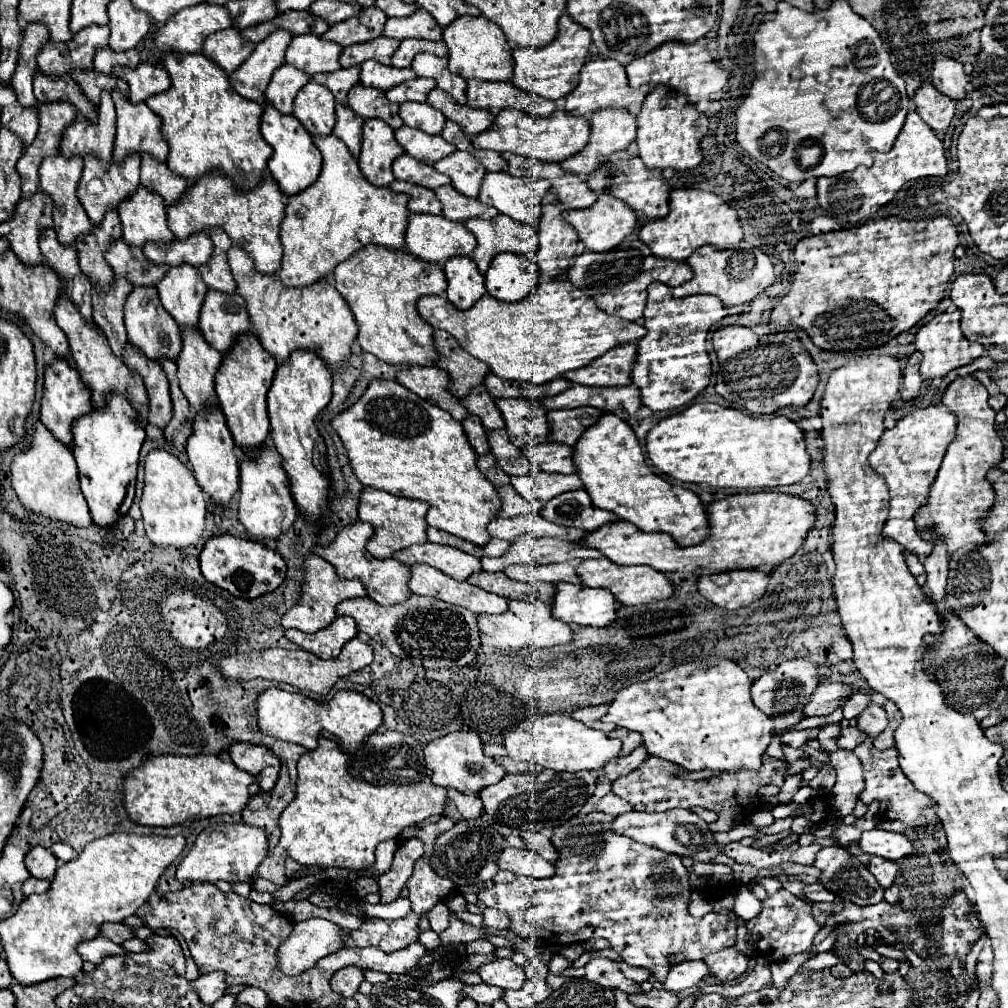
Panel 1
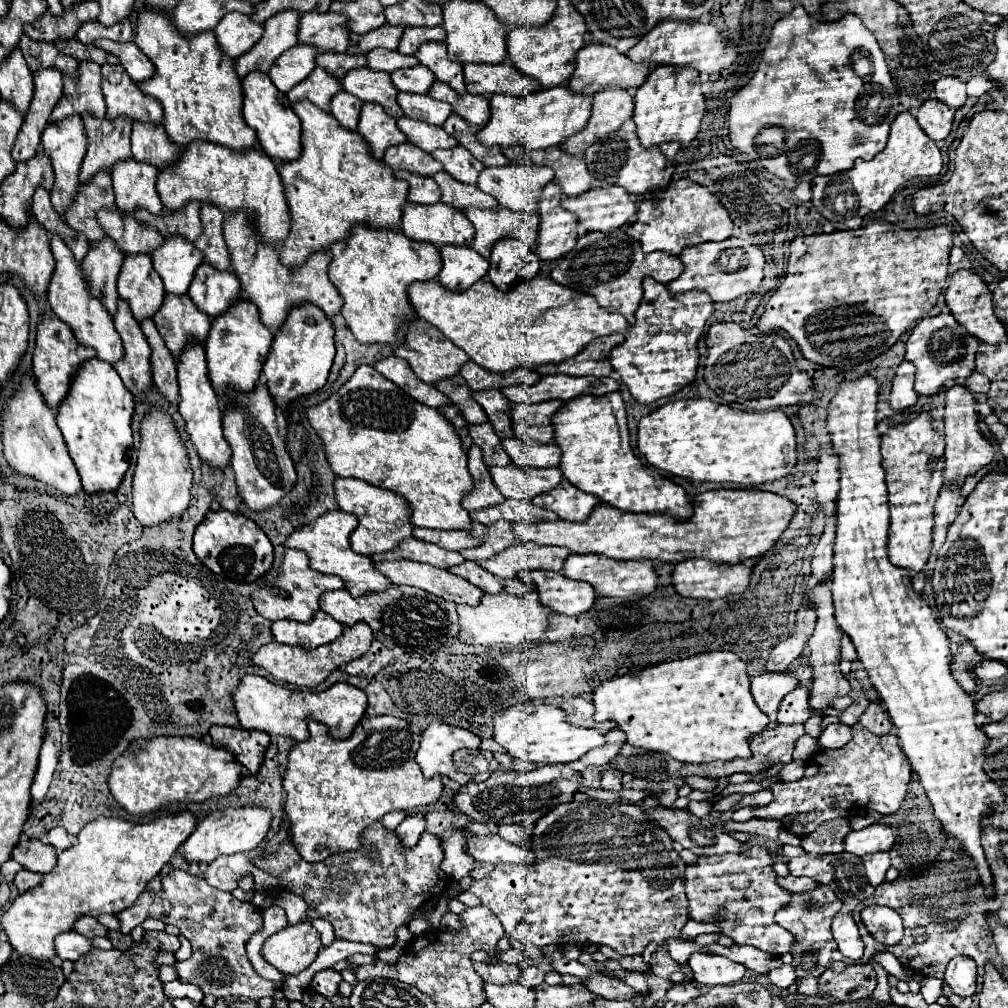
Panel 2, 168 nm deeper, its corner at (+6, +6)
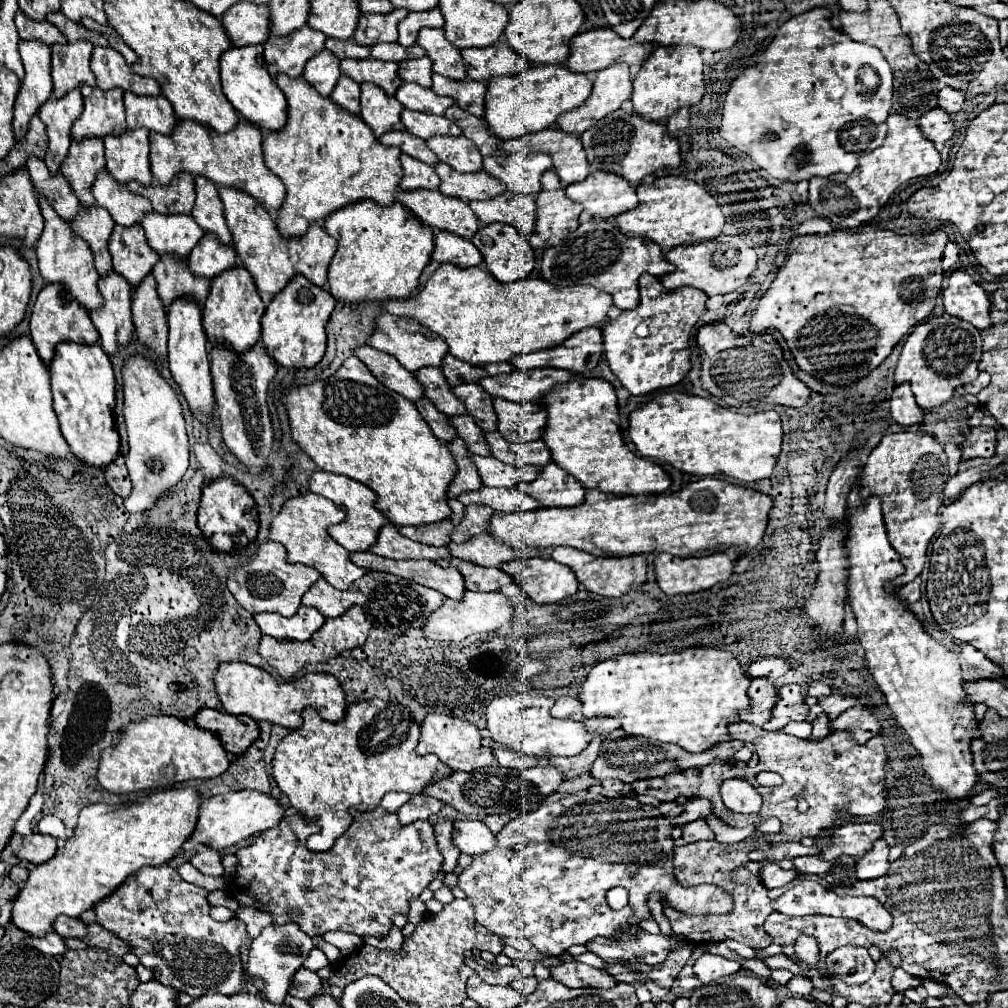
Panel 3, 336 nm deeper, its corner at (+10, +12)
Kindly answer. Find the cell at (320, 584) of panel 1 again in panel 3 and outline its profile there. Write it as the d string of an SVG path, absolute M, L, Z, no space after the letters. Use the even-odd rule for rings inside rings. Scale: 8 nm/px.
M264 542L256 550L256 554L250 556L248 562L228 572L226 586L236 598L236 602L250 614L278 612L282 616L294 616L300 608L300 598L316 582L318 576L320 574L314 568L302 564L288 564L284 546L278 546L276 542Z

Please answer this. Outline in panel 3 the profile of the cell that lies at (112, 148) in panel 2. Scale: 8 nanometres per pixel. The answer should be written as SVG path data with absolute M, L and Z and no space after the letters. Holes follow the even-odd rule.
M80 86L82 90L82 96L84 96L84 110L78 118L78 122L72 124L72 136L76 140L84 140L84 138L102 138L106 134L122 134L126 130L126 118L124 118L124 102L122 102L122 96L124 96L124 90L118 90L118 88L112 88L112 90L100 90L98 86L92 88L92 86Z

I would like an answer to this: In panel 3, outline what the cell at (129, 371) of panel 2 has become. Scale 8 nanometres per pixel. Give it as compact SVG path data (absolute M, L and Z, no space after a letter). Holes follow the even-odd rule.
M112 270L110 274L100 276L98 290L104 302L90 314L90 318L100 332L100 344L104 352L110 356L132 340L132 286L126 278Z

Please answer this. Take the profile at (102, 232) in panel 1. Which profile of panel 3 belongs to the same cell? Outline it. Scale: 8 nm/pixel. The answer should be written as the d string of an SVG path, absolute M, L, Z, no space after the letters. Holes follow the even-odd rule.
M72 138L68 156L60 166L60 172L66 176L84 208L94 204L92 184L102 168L104 168L104 142L98 138L86 140Z

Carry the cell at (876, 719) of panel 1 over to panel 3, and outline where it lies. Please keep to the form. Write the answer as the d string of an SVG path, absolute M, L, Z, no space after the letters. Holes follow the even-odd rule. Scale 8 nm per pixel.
M830 694L830 696L820 696L818 704L824 708L824 714L834 720L838 718L844 710L852 708L856 704L856 698L852 696L842 696L842 694Z

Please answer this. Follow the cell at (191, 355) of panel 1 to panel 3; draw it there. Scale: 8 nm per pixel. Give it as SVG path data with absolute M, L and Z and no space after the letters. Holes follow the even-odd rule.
M162 254L154 264L152 274L156 278L158 294L166 308L180 296L194 296L202 306L208 296L210 282L202 276L192 274L188 268L188 260L178 260L172 254Z

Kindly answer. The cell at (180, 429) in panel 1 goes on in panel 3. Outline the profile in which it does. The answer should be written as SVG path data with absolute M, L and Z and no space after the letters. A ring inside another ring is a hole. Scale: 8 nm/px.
M148 274L132 292L132 316L138 340L144 346L156 350L160 358L166 358L168 322L152 274Z

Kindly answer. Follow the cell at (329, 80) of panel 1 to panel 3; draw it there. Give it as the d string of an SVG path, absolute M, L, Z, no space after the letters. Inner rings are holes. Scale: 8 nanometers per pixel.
M328 38L328 40L326 40L326 48L328 48L330 52L334 52L340 60L344 60L344 58L356 58L356 60L370 58L370 46L356 44L352 38L350 38L350 40Z

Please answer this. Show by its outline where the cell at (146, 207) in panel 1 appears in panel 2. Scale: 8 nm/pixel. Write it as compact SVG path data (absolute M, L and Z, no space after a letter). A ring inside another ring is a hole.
M126 160L126 164L118 164L110 176L120 214L130 216L136 208L144 208L154 216L162 216L162 202L156 192L156 168L150 168L150 164L138 164L136 160Z

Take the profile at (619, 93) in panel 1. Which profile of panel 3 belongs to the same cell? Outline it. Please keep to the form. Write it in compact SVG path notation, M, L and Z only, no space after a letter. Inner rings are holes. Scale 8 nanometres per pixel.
M594 28L576 34L570 42L570 58L566 66L572 72L598 72L618 62L636 64L644 62L654 50L652 42L634 42L618 38L610 28Z

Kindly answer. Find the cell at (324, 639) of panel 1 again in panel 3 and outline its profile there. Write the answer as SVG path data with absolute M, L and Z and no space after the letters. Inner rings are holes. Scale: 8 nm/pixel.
M302 606L294 616L284 618L280 614L254 614L262 634L276 640L308 640L322 624L324 616L316 608Z

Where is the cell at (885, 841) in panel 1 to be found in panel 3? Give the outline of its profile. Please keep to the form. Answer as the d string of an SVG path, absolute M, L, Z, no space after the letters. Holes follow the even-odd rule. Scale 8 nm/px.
M844 822L836 826L832 832L832 840L828 846L820 850L820 858L834 860L838 856L862 858L866 850L872 846L876 838L882 838L882 826L874 822Z

